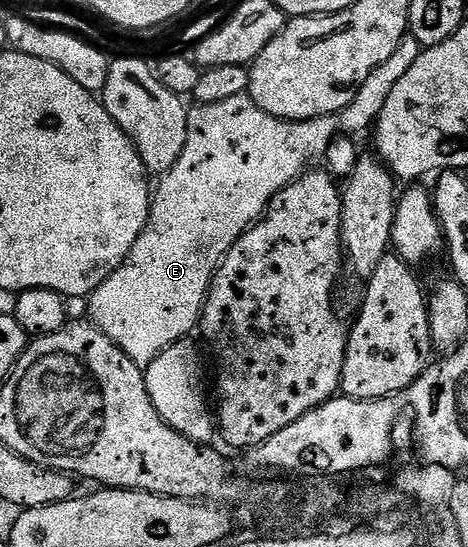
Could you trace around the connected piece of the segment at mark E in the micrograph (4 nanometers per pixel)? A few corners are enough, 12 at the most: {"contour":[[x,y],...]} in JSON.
{"contour":[[390,87],[287,122],[199,107],[91,323],[147,366],[191,337],[272,199]]}

